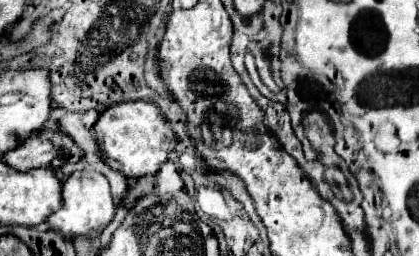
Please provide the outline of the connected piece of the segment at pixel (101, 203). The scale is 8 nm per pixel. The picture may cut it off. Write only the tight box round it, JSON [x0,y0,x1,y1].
[48,171,116,237]

